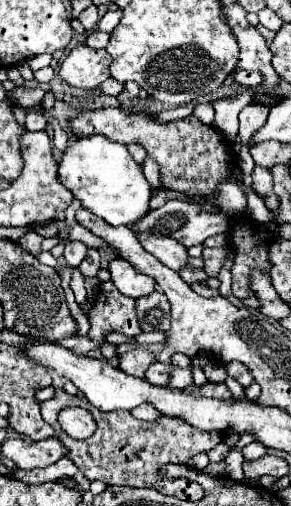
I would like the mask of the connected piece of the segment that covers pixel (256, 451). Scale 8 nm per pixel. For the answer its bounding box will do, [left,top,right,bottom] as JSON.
[242,443,266,459]

